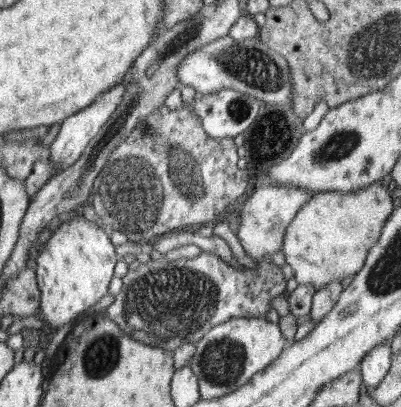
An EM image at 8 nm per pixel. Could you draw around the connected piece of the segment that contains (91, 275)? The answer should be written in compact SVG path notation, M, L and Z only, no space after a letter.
M81 212L72 213L69 221L56 223L54 228L46 233L43 239L44 248L39 251L38 258L35 259L35 273L41 290L40 314L48 328L58 330L107 294L109 284L114 277L114 266L118 262L109 235L109 231L103 225L88 221Z

